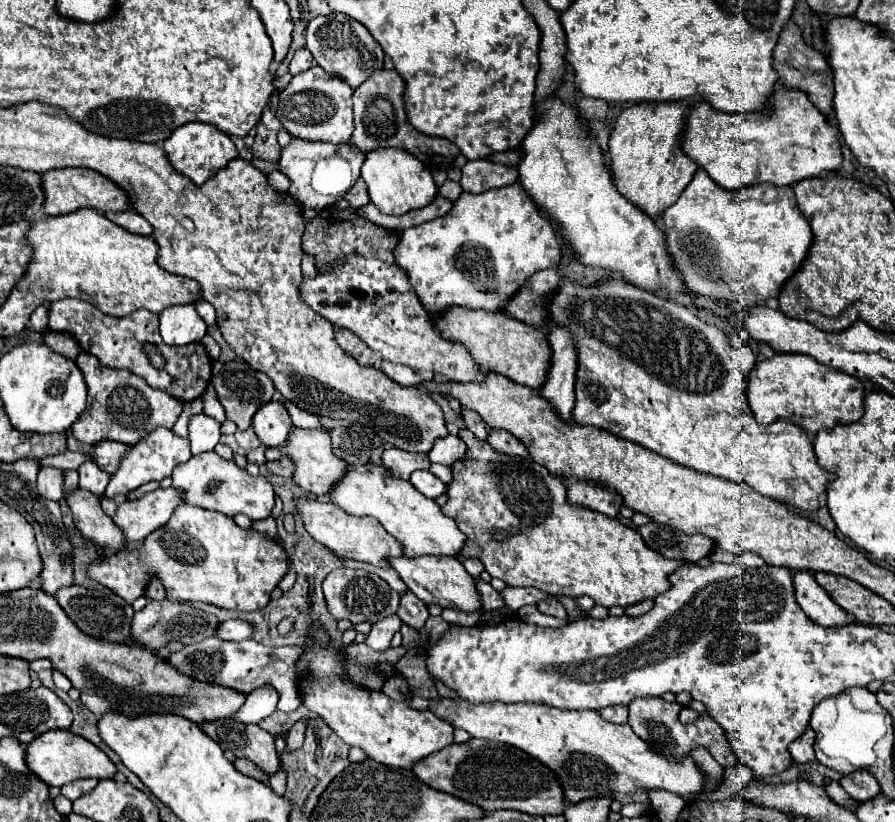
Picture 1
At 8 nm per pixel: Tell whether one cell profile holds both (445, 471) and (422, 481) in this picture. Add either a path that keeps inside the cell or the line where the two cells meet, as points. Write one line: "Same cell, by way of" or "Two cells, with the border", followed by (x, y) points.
Two cells, with the border (429, 470), (436, 477), (438, 477), (438, 479), (441, 479), (441, 481), (443, 481), (443, 483), (445, 483), (446, 486)

